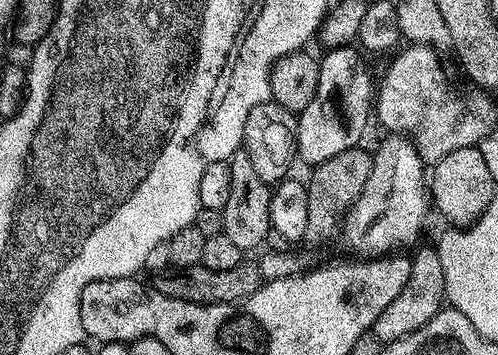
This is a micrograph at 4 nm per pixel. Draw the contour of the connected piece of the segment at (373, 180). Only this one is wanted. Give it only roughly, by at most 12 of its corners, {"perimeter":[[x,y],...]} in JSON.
{"perimeter":[[385,138],[340,232],[406,250],[432,212],[413,140]]}

